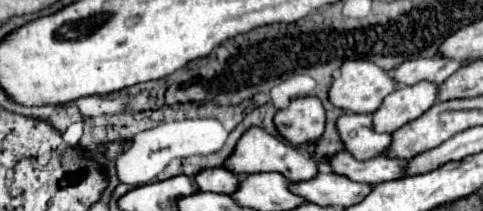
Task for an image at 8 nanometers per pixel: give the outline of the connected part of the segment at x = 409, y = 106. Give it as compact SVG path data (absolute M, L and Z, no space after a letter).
M419 82L415 86L401 86L393 96L385 98L385 104L373 114L373 126L377 132L395 132L401 126L413 122L437 102L439 86L435 82Z

